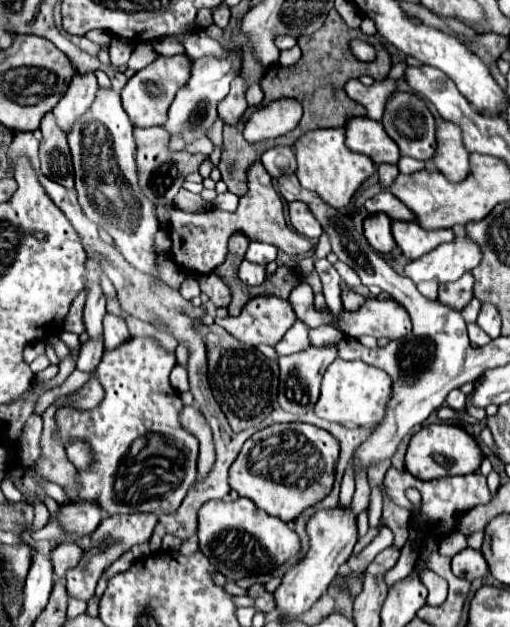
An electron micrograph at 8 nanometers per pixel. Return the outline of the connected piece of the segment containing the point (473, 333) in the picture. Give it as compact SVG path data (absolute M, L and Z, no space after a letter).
M471 323L471 325L467 325L467 329L469 329L469 339L471 339L471 343L475 343L475 345L487 345L489 341L491 341L491 337L487 335L487 333L483 333L483 331L479 331L479 327L475 325L475 323Z

